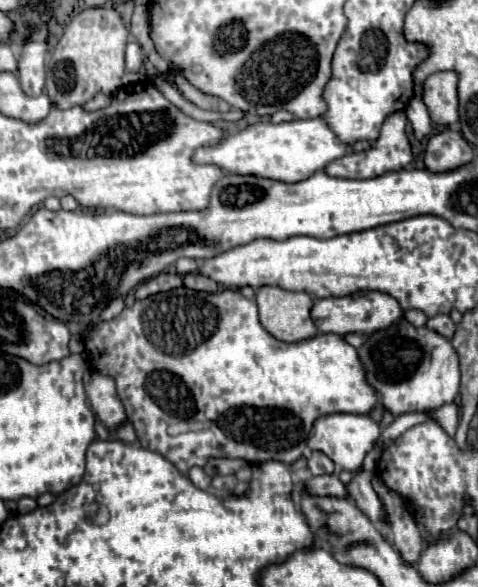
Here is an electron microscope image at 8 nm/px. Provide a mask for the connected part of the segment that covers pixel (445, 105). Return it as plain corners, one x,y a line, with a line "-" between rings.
434,73
422,83
422,101
428,107
432,125
436,129
458,127
458,95
456,73

